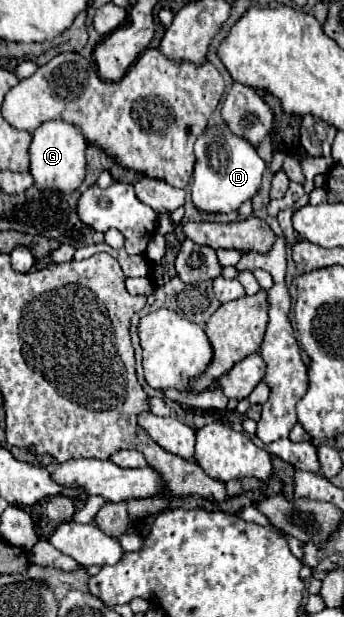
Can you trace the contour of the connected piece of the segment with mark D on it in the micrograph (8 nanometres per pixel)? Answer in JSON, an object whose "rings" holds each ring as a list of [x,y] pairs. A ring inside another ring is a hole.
{"rings":[[[226,124],[208,126],[194,144],[196,164],[192,176],[192,200],[196,208],[204,212],[232,212],[238,206],[252,198],[262,180],[266,168],[264,160],[256,154],[256,148],[242,136],[234,136]]]}

